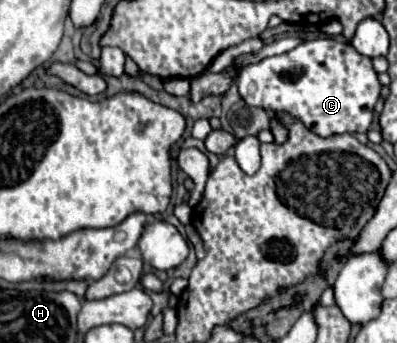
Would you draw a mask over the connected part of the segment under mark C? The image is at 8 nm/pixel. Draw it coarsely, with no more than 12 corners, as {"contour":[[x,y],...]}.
{"contour":[[329,36],[245,66],[249,106],[367,132],[371,58]]}

